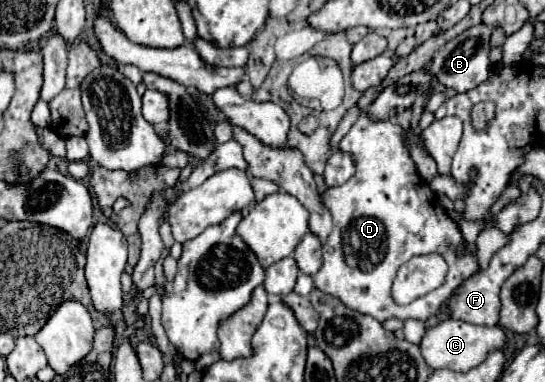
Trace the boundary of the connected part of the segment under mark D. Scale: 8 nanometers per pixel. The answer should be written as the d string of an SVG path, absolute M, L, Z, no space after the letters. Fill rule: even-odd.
M361 111L351 131L339 143L339 149L343 153L353 153L355 175L339 187L329 187L327 193L323 195L323 203L333 215L333 233L323 245L323 265L313 275L313 283L323 293L337 297L345 307L371 315L379 323L391 317L397 317L401 321L407 321L407 319L427 321L441 307L441 303L461 285L461 281L469 279L479 269L477 257L469 249L467 241L463 239L459 225L449 217L441 201L435 201L435 193L419 177L405 139L407 139L407 129L403 129L401 125L395 125L391 121L373 121L367 111ZM425 253L439 253L445 257L449 265L445 283L439 289L411 301L409 305L397 305L391 297L391 285L397 269L411 257L425 255Z

